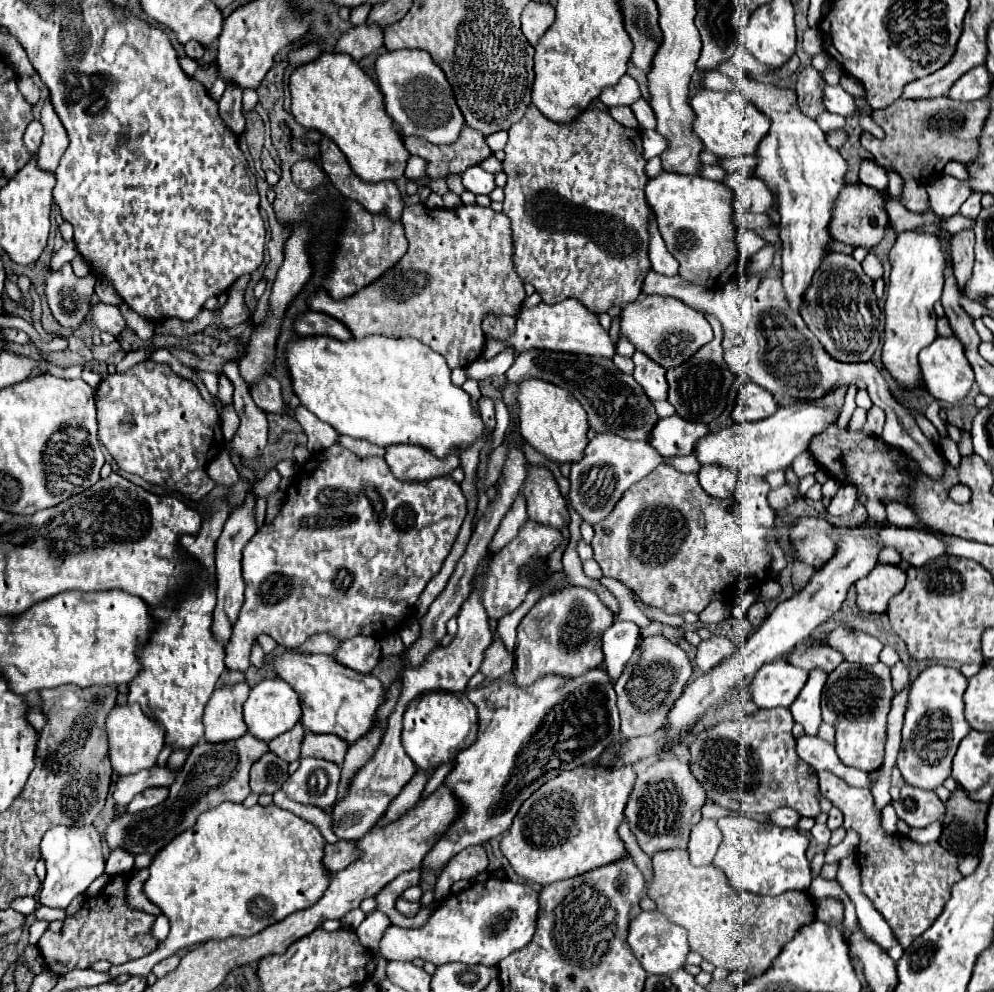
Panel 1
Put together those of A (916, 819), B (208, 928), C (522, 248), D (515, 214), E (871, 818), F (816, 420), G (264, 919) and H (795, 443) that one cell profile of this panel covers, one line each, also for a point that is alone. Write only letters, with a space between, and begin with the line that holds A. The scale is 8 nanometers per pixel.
A
B G
C D
E
F H

